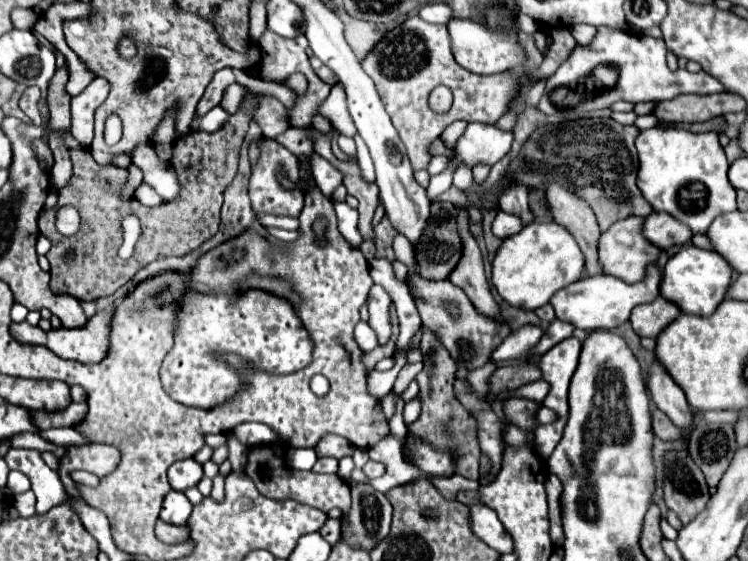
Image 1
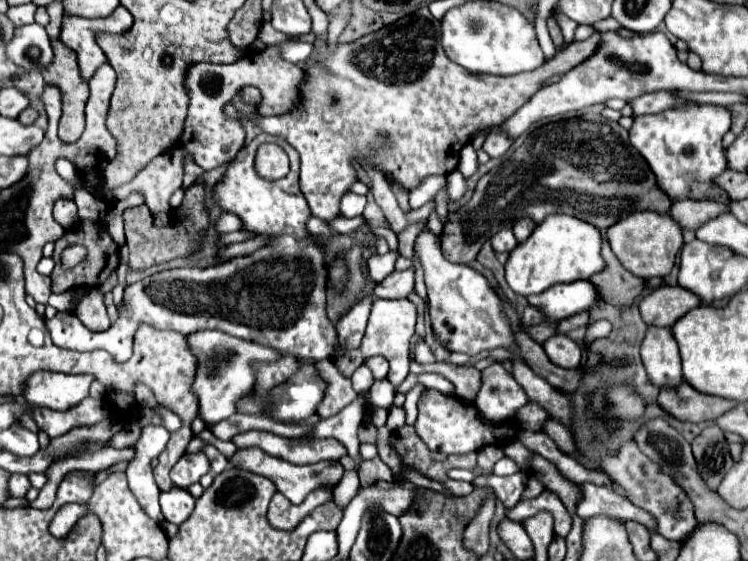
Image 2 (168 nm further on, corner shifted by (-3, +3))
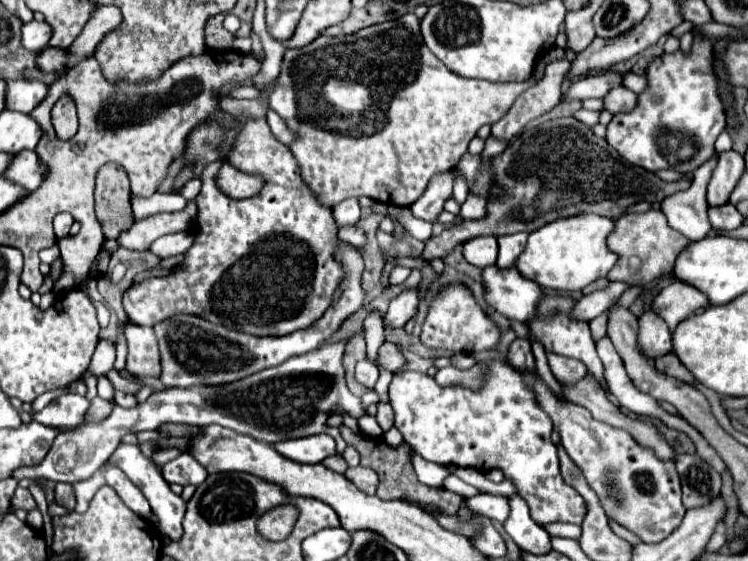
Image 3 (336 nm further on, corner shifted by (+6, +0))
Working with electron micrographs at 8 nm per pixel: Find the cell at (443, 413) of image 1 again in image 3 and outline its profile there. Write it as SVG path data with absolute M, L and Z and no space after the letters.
M346 425L340 427L342 431L342 437L348 445L352 445L358 453L360 453L360 465L364 467L370 467L378 473L378 479L380 479L380 485L378 485L378 497L384 499L384 501L392 501L392 499L408 499L408 501L414 501L418 503L420 507L434 507L436 511L444 513L444 515L456 515L458 507L460 507L460 497L452 491L446 491L444 487L440 489L434 489L434 487L428 487L424 483L420 483L416 479L416 473L412 469L412 463L410 463L410 445L402 445L398 449L392 449L388 447L382 439L372 439L372 437L356 437Z

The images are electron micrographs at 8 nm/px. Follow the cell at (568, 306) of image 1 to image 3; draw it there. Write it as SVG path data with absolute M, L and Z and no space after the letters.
M496 265L482 269L484 301L508 319L528 323L536 317L536 307L542 297L540 285L528 281L518 269L498 269Z

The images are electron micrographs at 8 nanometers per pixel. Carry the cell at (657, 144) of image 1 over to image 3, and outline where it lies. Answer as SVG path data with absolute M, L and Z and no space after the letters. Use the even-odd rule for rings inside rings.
M694 37L690 53L676 51L664 53L648 63L646 67L646 89L638 93L636 109L628 113L616 113L606 127L606 143L620 153L632 165L638 165L646 171L658 169L678 169L678 171L692 171L700 167L714 155L714 141L726 129L724 107L716 91L716 75L714 75L714 51L712 41L706 37ZM660 131L668 133L686 133L696 137L698 151L690 161L678 163L672 167L660 153L656 145L656 135Z

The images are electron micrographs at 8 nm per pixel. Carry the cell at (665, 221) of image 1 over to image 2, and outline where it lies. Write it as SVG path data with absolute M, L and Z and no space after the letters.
M679 200L673 202L669 216L681 226L681 230L691 230L695 232L701 224L707 220L719 216L725 212L727 206L721 206L717 202L695 202L695 200Z

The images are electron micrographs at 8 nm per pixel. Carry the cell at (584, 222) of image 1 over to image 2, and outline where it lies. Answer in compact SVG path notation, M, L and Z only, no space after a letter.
M603 234L603 248L601 248L601 256L605 258L605 268L597 274L591 276L591 282L597 286L599 294L603 296L605 302L613 304L613 306L629 306L639 294L641 294L641 278L629 274L619 260L613 256L609 242Z

